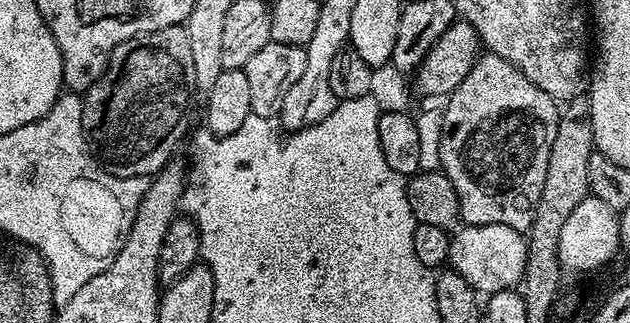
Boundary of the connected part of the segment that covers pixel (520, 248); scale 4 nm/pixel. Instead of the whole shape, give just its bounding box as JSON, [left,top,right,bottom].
[447,225,527,295]

